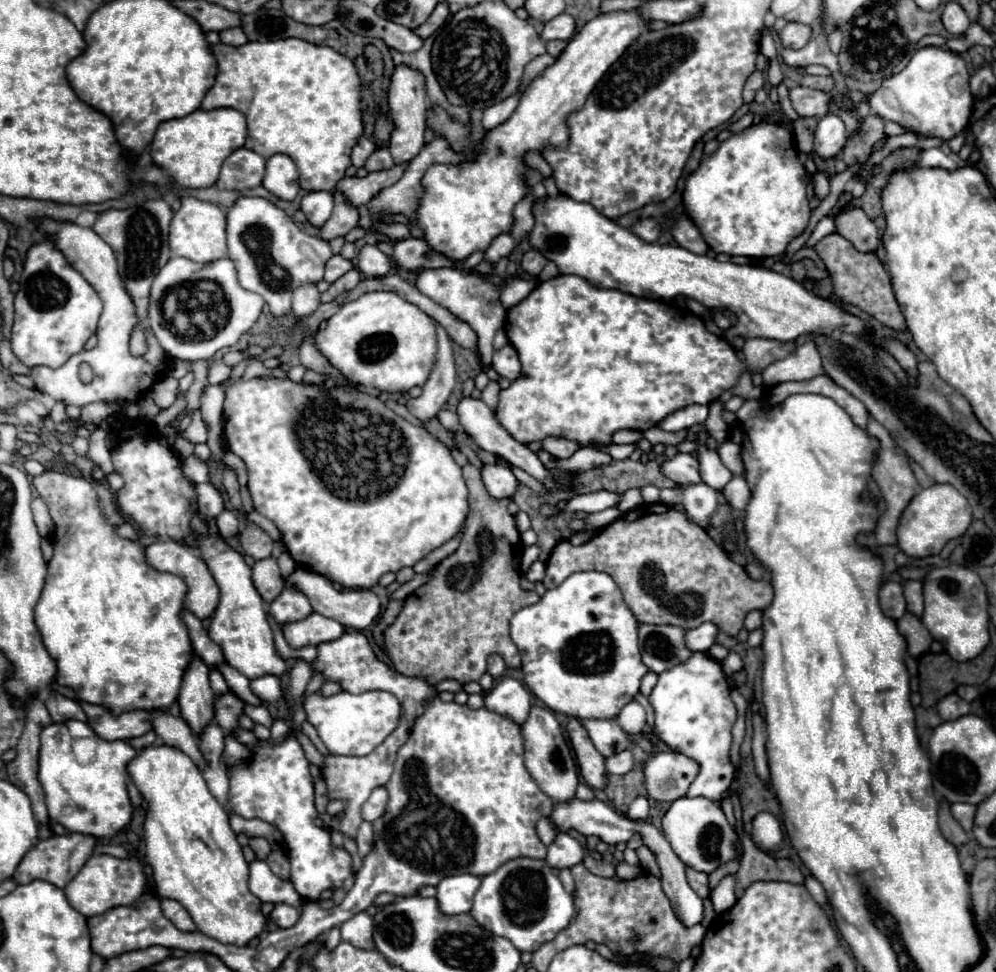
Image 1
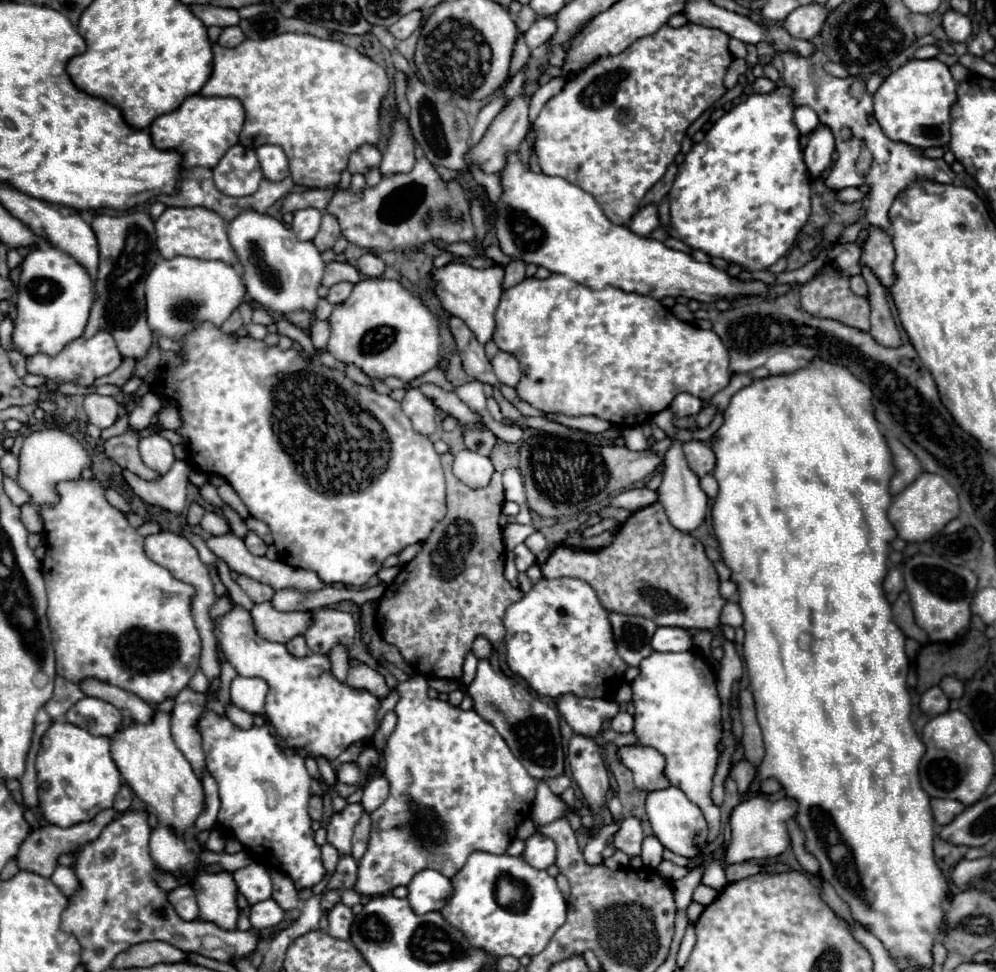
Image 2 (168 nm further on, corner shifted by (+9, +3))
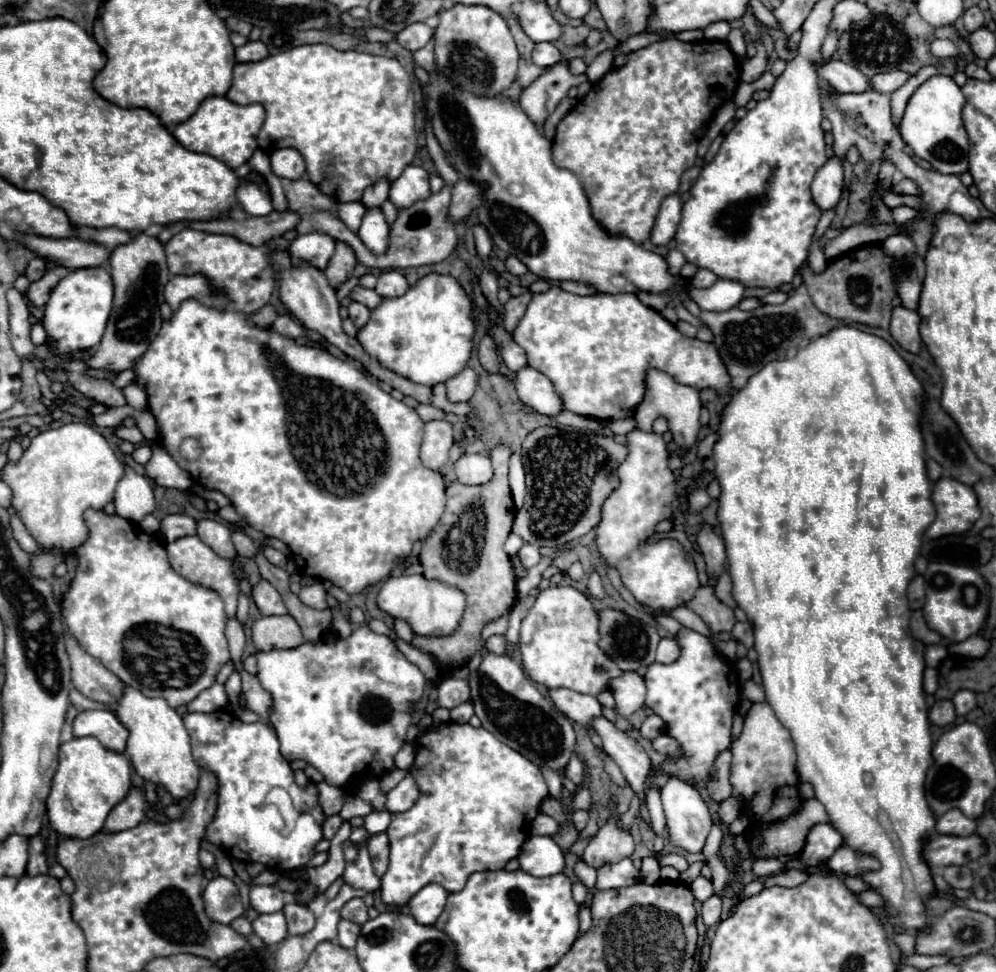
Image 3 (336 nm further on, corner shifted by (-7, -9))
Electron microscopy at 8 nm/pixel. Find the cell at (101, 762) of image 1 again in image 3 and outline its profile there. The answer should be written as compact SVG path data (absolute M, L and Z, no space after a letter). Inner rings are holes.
M72 738L60 746L60 764L52 778L46 810L50 826L68 838L90 838L102 830L112 806L128 794L130 760L124 754L106 750L96 738Z

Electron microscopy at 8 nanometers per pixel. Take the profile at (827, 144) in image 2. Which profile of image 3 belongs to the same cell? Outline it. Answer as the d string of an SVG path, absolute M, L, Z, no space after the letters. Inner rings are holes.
M830 158L816 174L812 182L812 200L824 212L832 210L842 194L844 184L844 170L840 158Z

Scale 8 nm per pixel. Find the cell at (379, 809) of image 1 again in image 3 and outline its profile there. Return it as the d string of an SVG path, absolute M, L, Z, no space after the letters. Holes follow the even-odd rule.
M408 772L408 774L402 778L402 782L388 792L386 810L392 812L392 814L394 814L394 812L406 812L406 810L410 810L410 808L414 806L414 802L418 800L418 796L420 796L418 784L416 784L414 776Z

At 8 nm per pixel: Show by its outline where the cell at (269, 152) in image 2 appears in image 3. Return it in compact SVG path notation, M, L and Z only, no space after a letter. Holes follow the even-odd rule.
M280 148L274 150L270 154L270 164L272 164L272 172L280 178L290 178L290 180L298 180L304 172L304 158L296 148Z

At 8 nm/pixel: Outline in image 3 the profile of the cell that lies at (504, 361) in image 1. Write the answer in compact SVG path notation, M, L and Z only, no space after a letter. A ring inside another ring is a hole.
M524 368L518 372L516 390L520 400L540 414L556 416L564 410L562 396L554 390L554 384L534 368Z

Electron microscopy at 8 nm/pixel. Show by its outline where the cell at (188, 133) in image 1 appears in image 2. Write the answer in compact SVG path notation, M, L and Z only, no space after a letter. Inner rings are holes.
M200 94L188 96L182 106L170 114L156 118L150 124L152 144L160 150L178 152L184 170L214 168L224 152L238 144L238 134L244 124L244 108L236 98L204 98Z

